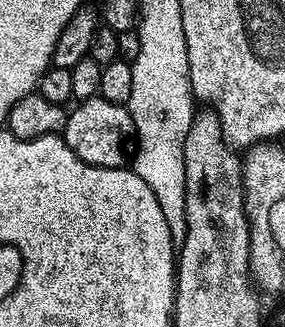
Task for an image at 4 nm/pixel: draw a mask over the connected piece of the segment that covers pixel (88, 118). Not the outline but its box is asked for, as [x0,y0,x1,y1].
[62,97,136,167]

